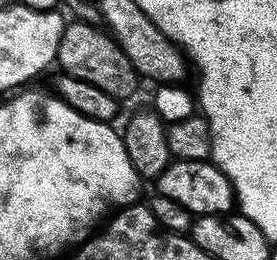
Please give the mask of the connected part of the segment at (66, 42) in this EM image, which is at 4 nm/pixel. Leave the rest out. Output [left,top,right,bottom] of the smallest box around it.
[55,22,141,101]

